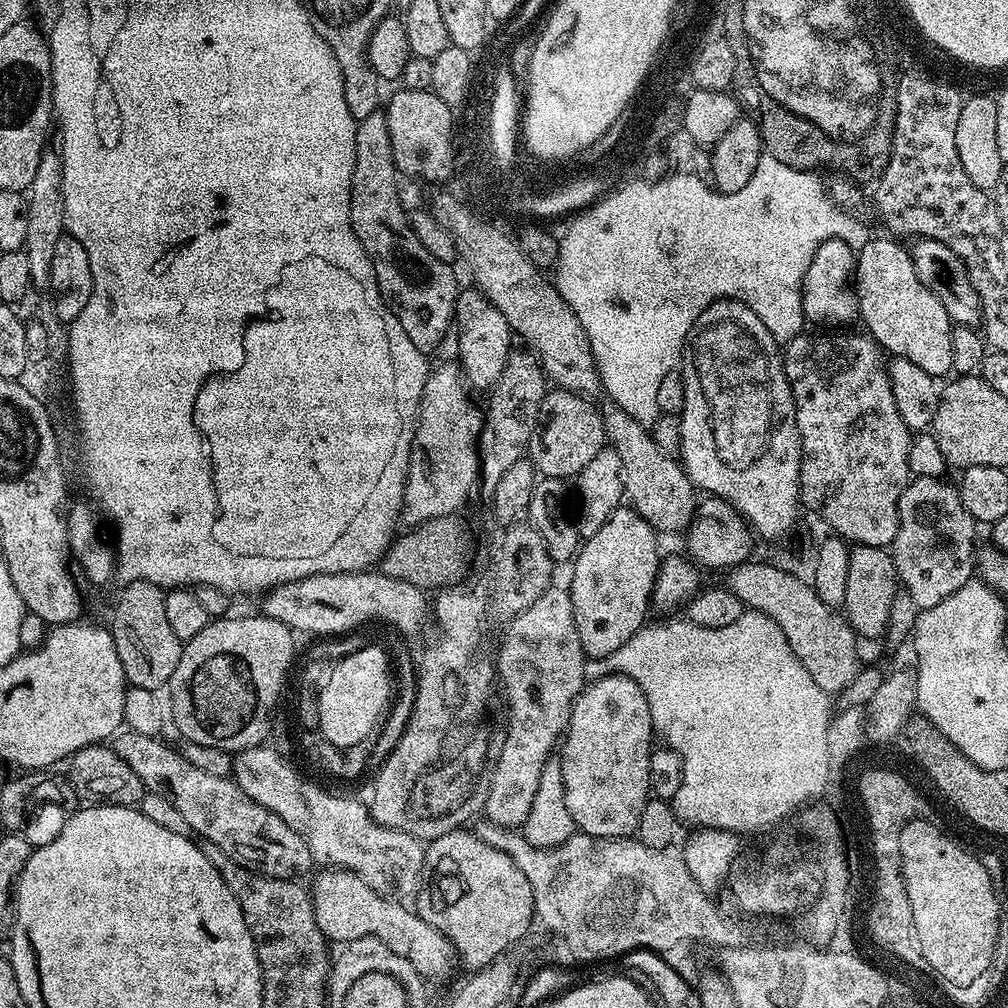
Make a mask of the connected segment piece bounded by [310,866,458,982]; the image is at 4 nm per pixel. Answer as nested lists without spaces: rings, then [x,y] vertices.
[[[328,866],[320,870],[320,873],[318,872],[315,873],[315,876],[317,875],[316,881],[310,884],[310,899],[314,910],[314,918],[318,922],[322,934],[329,941],[347,942],[367,936],[377,936],[383,944],[390,946],[390,950],[394,950],[394,954],[402,954],[402,958],[406,958],[412,963],[414,970],[418,970],[418,974],[428,982],[446,979],[451,974],[452,967],[457,967],[456,947],[441,932],[434,930],[434,926],[430,926],[430,922],[423,920],[413,909],[411,912],[404,905],[407,903],[396,898],[379,896],[373,888],[366,886],[366,882],[361,876],[347,868]]]

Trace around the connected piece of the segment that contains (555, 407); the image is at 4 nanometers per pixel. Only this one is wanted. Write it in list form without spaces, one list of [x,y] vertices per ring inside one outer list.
[[[550,390],[544,395],[542,410],[538,414],[538,422],[534,426],[532,441],[528,444],[527,455],[532,465],[541,477],[550,480],[568,480],[579,477],[581,470],[598,454],[598,450],[606,447],[604,435],[604,418],[599,407],[592,405],[593,401],[586,396],[579,396],[577,392],[565,392],[563,390]]]

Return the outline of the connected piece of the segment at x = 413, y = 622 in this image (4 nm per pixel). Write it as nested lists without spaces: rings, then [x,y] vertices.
[[[379,570],[314,574],[301,580],[291,580],[277,588],[269,588],[260,600],[259,615],[282,622],[298,631],[314,631],[324,638],[348,634],[359,624],[385,620],[400,632],[416,632],[430,616],[430,600],[425,589],[408,581],[386,577]]]

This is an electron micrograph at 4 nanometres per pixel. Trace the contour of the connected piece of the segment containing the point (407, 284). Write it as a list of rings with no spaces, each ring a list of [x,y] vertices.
[[[377,110],[370,114],[370,118],[357,123],[354,154],[356,157],[350,190],[352,229],[372,260],[378,290],[384,303],[402,330],[406,330],[406,338],[410,338],[412,347],[421,354],[431,354],[453,327],[456,299],[460,297],[462,284],[456,281],[453,265],[442,260],[429,263],[425,280],[411,280],[400,269],[400,256],[396,251],[400,248],[400,235],[409,227],[410,216],[406,208],[404,212],[404,204],[400,201],[400,188],[396,185],[398,169],[394,162],[394,150],[390,146],[388,117],[383,111]]]

